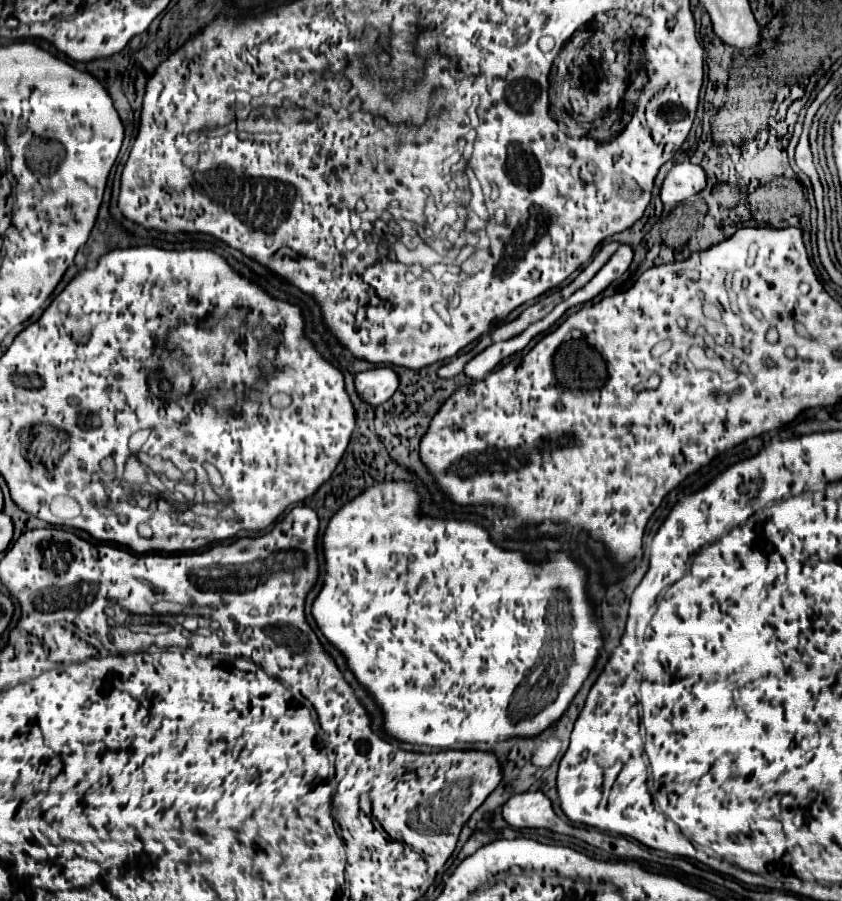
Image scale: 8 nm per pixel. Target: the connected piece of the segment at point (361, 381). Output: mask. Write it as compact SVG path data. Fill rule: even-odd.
M390 366L370 368L356 374L356 390L368 404L380 406L398 390L398 374Z

